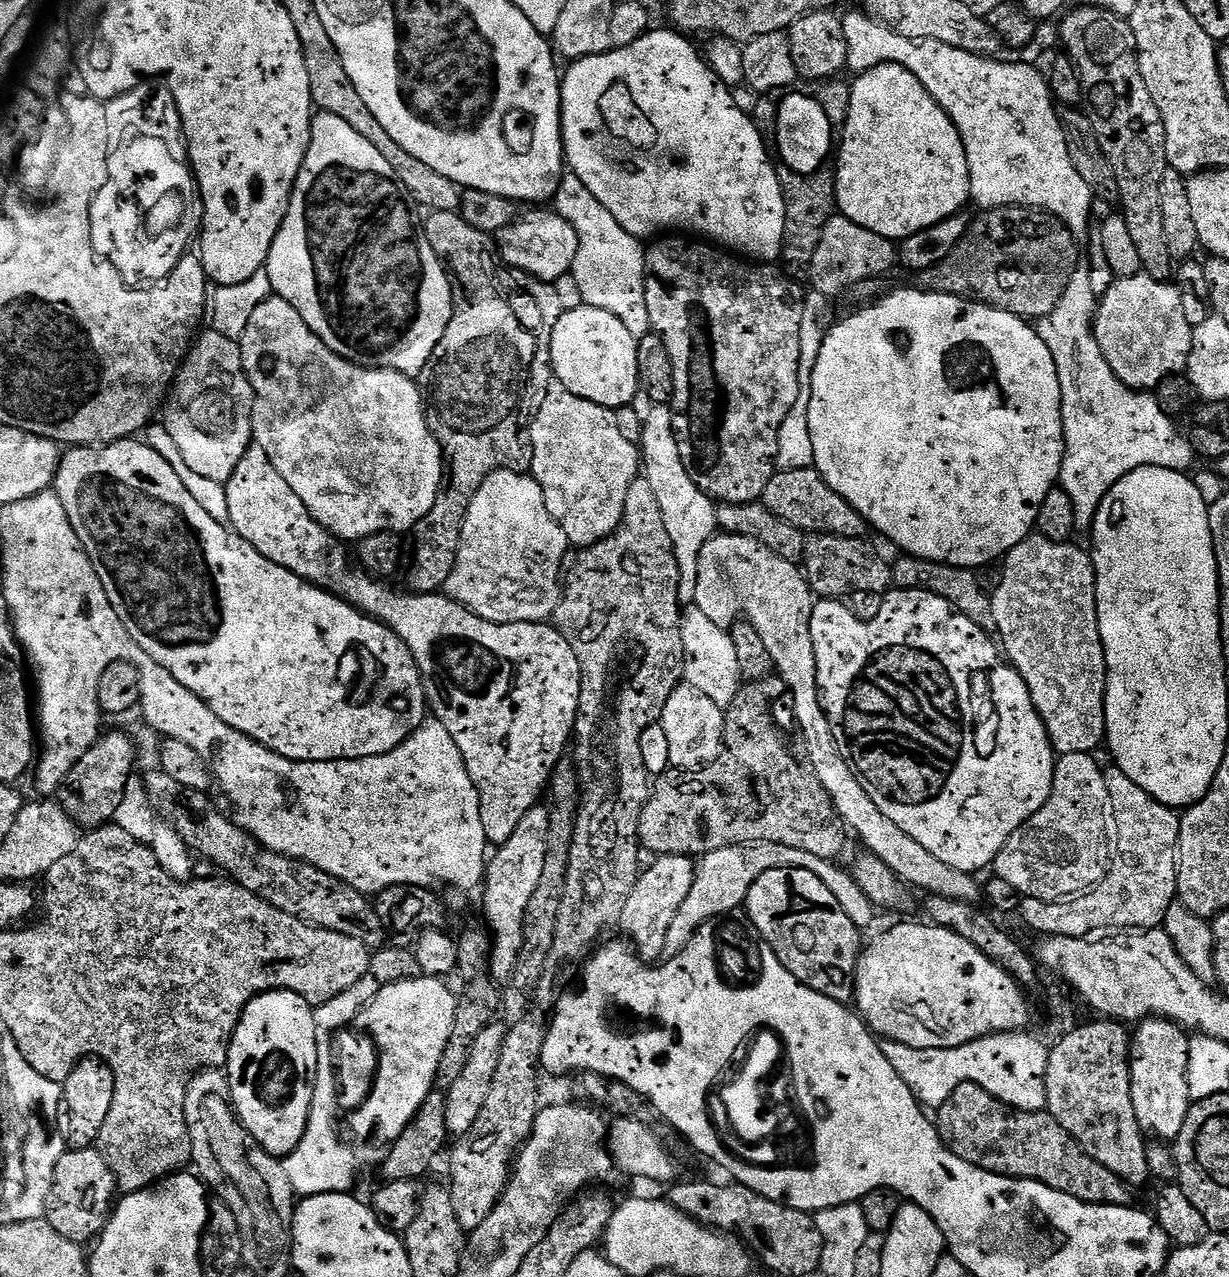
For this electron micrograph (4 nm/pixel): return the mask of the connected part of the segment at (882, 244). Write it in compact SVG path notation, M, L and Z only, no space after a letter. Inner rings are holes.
M833 214L822 230L818 250L814 250L814 262L809 266L807 275L812 276L811 287L829 298L835 298L839 292L855 289L866 280L876 280L884 276L898 264L898 248L895 243L874 230L866 230L850 218Z

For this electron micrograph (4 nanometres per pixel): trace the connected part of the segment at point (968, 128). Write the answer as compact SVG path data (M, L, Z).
M857 10L857 12L852 12L849 16L845 15L843 17L844 21L844 29L846 30L846 46L848 47L848 68L853 71L853 73L859 74L861 72L865 72L866 70L870 70L874 66L878 66L879 64L897 64L898 66L906 66L906 70L910 70L910 74L914 74L918 78L918 82L922 82L922 86L926 86L926 90L930 93L932 97L938 102L938 106L942 106L942 110L946 110L946 114L956 123L956 129L960 132L960 137L962 138L962 146L966 150L966 158L968 159L968 165L970 166L970 190L972 191L970 200L974 205L977 204L977 209L980 210L999 210L1001 208L1011 208L1013 206L1018 208L1034 208L1042 212L1049 212L1051 216L1057 216L1060 221L1067 226L1067 228L1072 231L1076 237L1080 238L1085 235L1089 231L1090 225L1093 223L1092 220L1092 187L1093 185L1082 178L1082 174L1078 174L1078 170L1074 170L1074 162L1070 162L1070 154L1068 153L1068 147L1066 146L1066 138L1064 137L1064 128L1060 124L1060 117L1058 115L1057 105L1054 103L1054 97L1052 95L1052 89L1050 87L1049 81L1046 79L1045 73L1044 76L1039 71L1041 70L1039 67L1030 65L1030 64L1021 64L1019 62L1013 62L1013 64L1003 64L1000 61L1000 58L989 58L986 56L975 56L974 54L970 54L966 50L958 50L954 46L950 46L949 44L939 44L938 42L934 42L933 40L911 40L910 38L902 38L902 34L898 34L894 31L894 29L888 27L887 24L883 24L881 20L873 20L871 16L868 15L867 12L863 10Z

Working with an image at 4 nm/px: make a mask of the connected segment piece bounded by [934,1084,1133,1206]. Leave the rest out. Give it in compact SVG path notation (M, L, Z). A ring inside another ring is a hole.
M963 1084L946 1098L946 1102L935 1113L934 1123L942 1142L958 1158L978 1166L983 1172L993 1172L999 1176L1012 1176L1016 1180L1037 1180L1062 1194L1070 1194L1087 1204L1123 1204L1131 1205L1133 1189L1125 1184L1118 1174L1106 1170L1102 1162L1092 1157L1087 1148L1076 1141L1048 1111L1027 1112L1021 1108L1012 1108L1006 1102L994 1098L982 1086Z

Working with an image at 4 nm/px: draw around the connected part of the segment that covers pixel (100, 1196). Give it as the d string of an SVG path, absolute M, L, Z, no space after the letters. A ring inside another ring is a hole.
M99 1147L65 1151L57 1164L50 1201L50 1223L62 1238L81 1246L87 1245L87 1240L95 1241L112 1219L117 1200L115 1172Z

